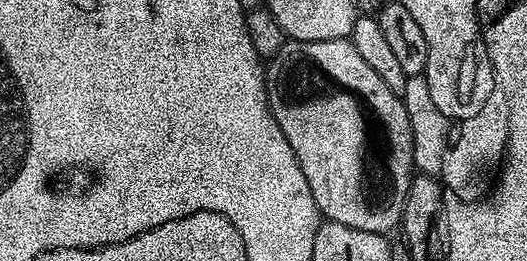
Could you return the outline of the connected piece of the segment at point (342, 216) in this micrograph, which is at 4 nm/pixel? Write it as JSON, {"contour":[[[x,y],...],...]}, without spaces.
{"contour":[[[290,39],[282,44],[282,48],[269,60],[265,68],[266,96],[270,102],[272,113],[276,117],[276,125],[288,137],[288,145],[292,145],[292,153],[296,153],[296,161],[300,161],[300,169],[304,169],[304,177],[308,177],[308,189],[312,189],[312,197],[316,201],[319,212],[329,222],[348,225],[352,229],[364,229],[368,233],[390,233],[397,228],[402,221],[402,210],[408,197],[410,181],[415,174],[414,146],[412,145],[412,129],[409,125],[408,113],[402,103],[399,92],[393,91],[384,80],[377,75],[371,67],[356,53],[356,45],[352,45],[349,39],[333,39],[332,41],[300,41]]]}

